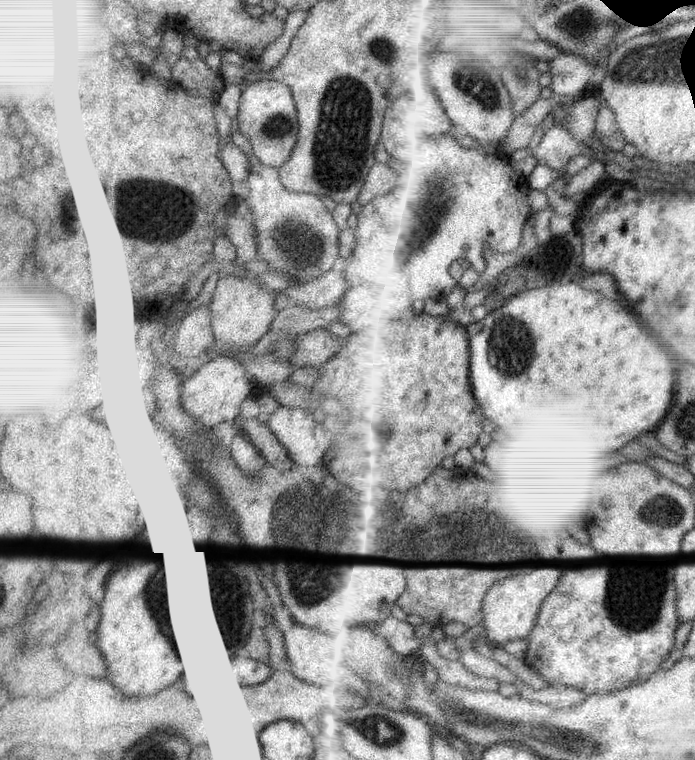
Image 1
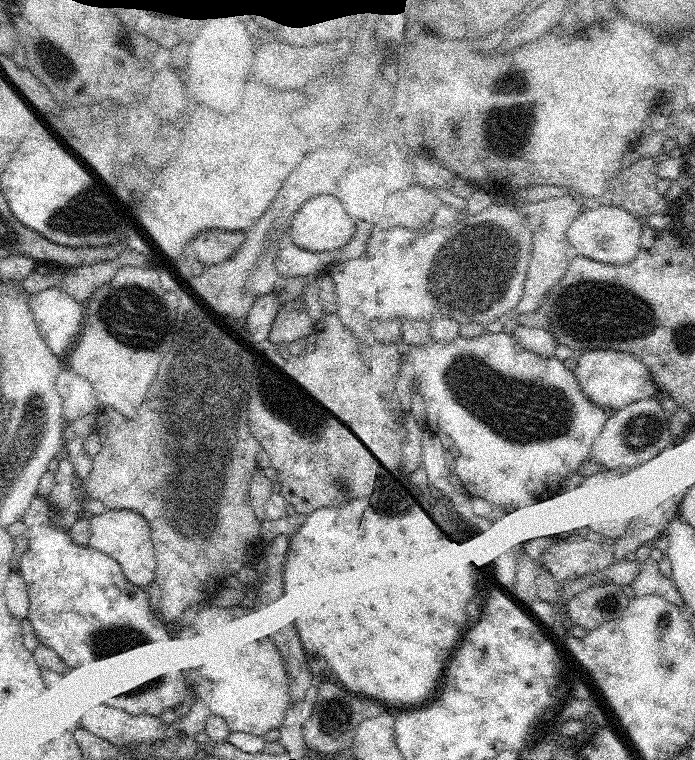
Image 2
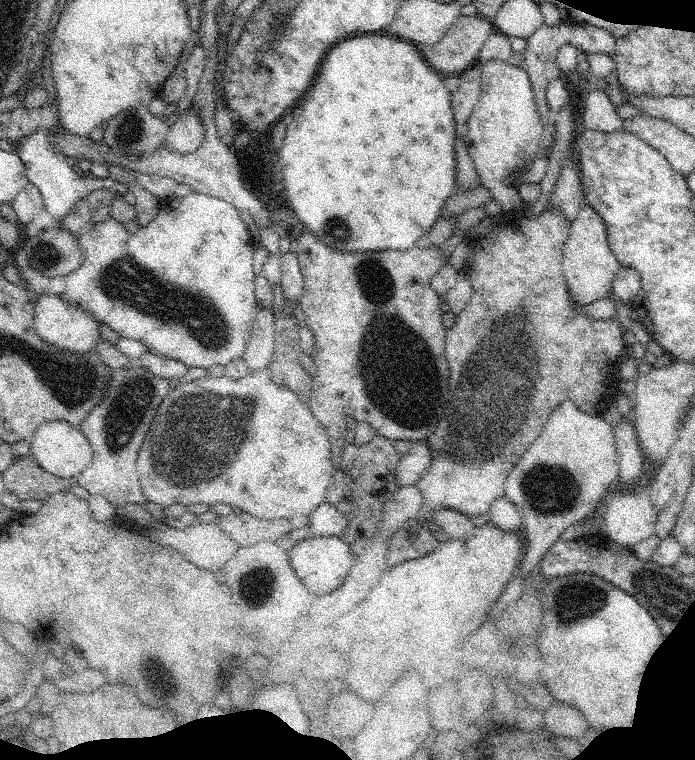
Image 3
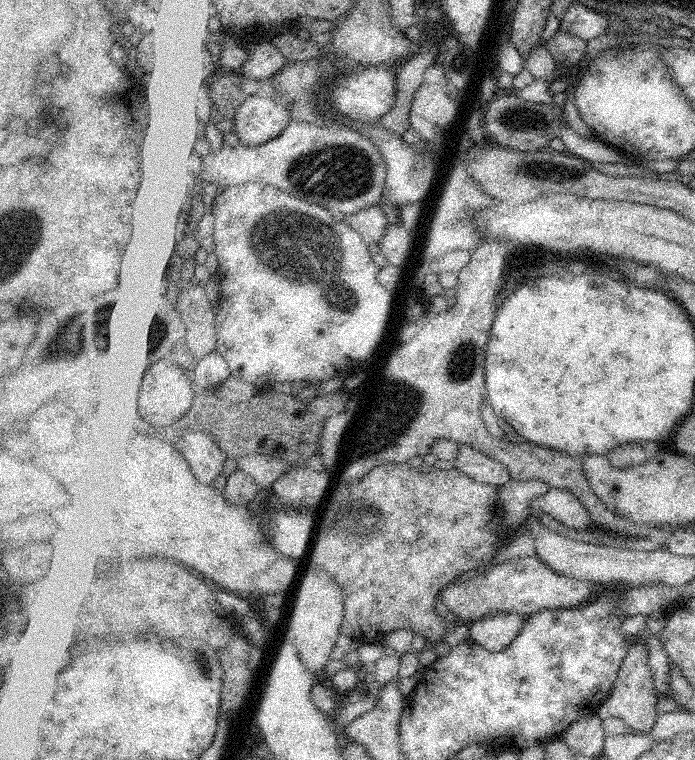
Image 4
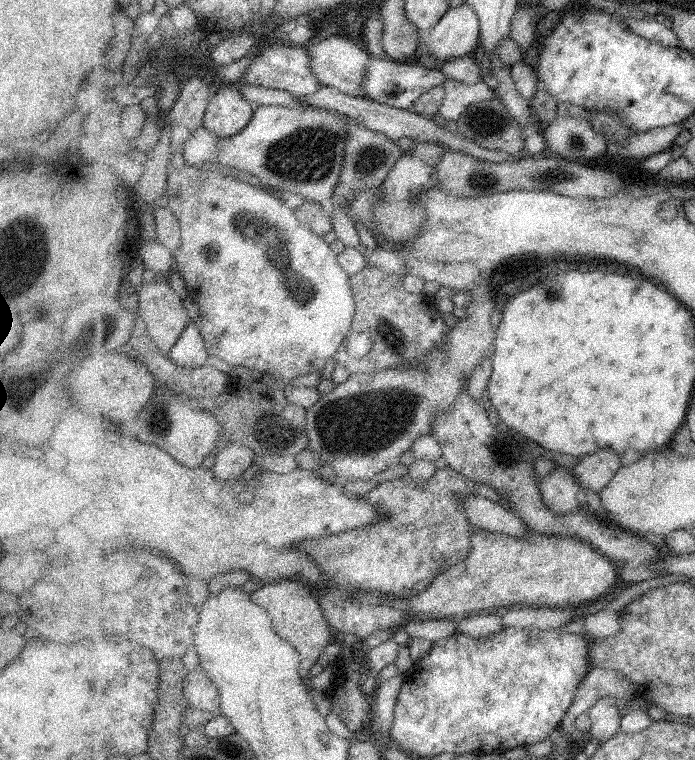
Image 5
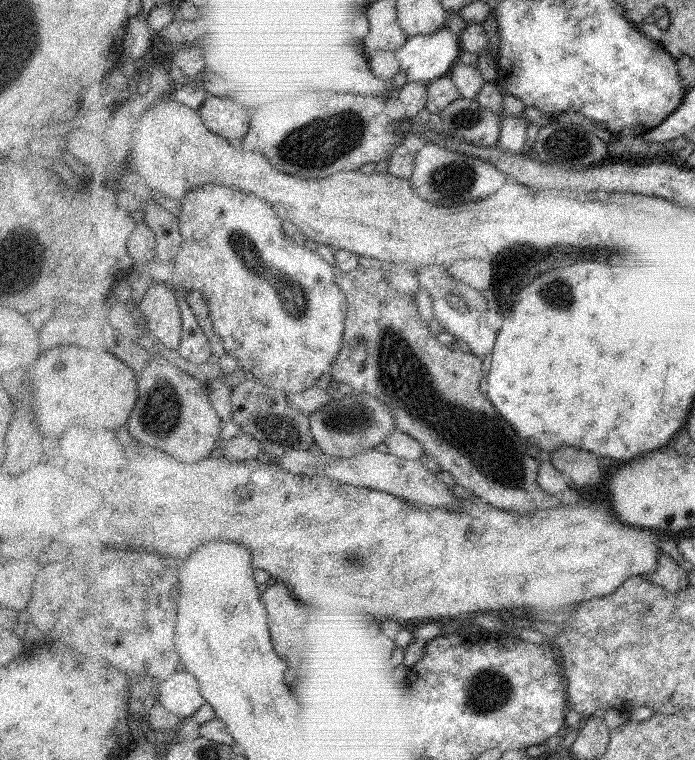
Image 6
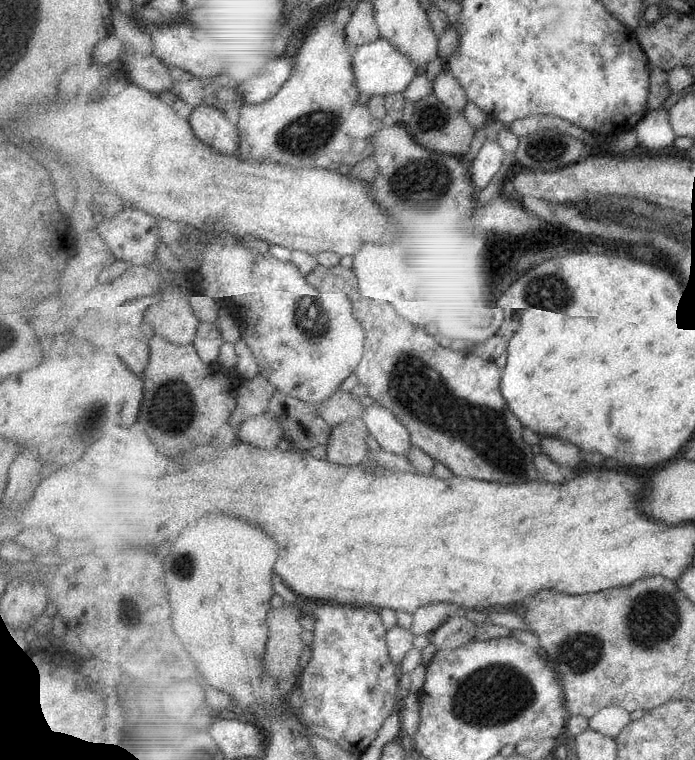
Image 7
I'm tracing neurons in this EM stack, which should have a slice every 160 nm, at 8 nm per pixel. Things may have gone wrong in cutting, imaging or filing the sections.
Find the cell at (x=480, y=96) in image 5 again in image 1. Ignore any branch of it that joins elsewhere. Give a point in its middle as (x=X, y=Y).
(x=445, y=203)

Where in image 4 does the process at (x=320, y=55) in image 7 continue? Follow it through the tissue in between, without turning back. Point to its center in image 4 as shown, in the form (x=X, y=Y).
(x=336, y=168)

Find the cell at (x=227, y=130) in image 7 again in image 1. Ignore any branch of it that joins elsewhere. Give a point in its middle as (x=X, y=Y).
(x=269, y=118)

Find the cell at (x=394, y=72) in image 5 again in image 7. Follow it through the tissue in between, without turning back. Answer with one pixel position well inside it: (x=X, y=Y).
(x=259, y=90)

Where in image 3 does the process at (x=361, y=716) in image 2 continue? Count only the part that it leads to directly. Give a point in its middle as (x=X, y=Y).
(x=458, y=47)

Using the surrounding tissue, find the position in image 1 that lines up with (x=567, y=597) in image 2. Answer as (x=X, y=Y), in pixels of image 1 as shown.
(x=584, y=158)

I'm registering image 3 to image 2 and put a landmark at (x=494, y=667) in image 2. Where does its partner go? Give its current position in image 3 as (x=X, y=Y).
(x=283, y=65)

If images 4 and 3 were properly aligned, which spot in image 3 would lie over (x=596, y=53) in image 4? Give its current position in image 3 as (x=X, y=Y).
(x=65, y=87)

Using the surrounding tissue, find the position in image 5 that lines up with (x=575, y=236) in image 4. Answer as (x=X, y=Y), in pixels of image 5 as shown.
(x=576, y=238)

